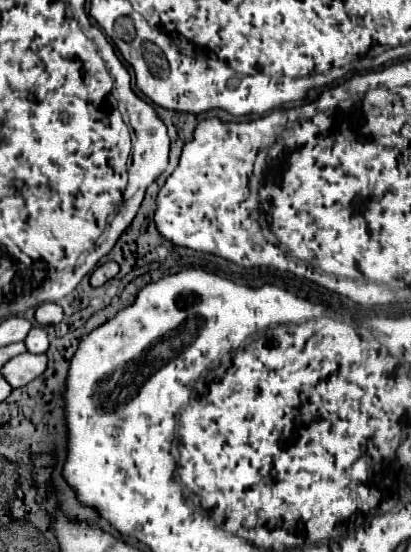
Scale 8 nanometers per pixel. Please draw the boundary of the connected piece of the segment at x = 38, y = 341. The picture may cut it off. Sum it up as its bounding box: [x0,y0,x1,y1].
[25,327,49,353]

